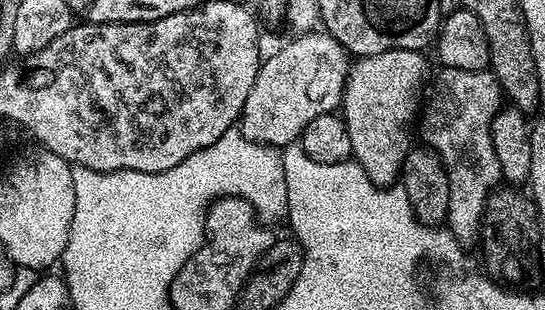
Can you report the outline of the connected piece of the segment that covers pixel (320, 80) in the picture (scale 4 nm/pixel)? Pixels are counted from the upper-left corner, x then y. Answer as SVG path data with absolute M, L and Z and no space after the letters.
M324 30L303 32L292 37L290 44L285 44L274 56L266 55L257 72L255 86L251 86L251 94L247 94L247 102L241 111L239 130L251 142L268 144L278 150L286 144L300 141L301 132L311 122L311 118L319 118L319 114L336 113L341 107L341 99L345 93L345 79L349 77L350 53L338 40Z

